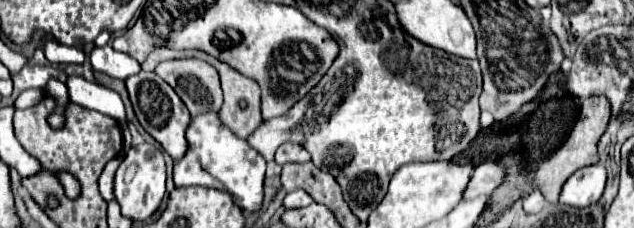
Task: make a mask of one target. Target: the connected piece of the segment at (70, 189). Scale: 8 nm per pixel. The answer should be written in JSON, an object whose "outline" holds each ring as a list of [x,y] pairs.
{"outline":[[[60,172],[58,178],[64,188],[65,194],[70,199],[76,199],[81,192],[81,187],[78,180],[68,172]]]}

